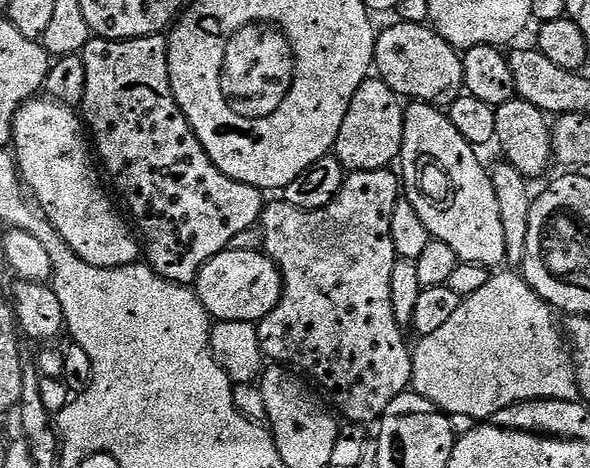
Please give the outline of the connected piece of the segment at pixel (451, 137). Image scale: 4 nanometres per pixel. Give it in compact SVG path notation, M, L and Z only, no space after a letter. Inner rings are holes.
M411 100L405 106L406 114L404 115L404 139L402 140L402 155L400 158L400 185L404 190L405 200L412 203L412 207L416 207L416 215L420 215L420 219L424 219L424 227L428 227L431 238L435 241L443 241L448 243L448 247L452 247L452 251L456 251L459 261L477 261L479 265L487 267L498 267L494 265L503 264L506 261L506 248L504 247L504 227L500 224L500 203L496 203L496 191L492 187L492 179L490 178L487 166L482 166L478 162L475 146L468 143L468 139L464 139L464 135L460 135L460 131L456 131L456 127L452 127L449 116L441 108L435 105L428 105L422 101Z

